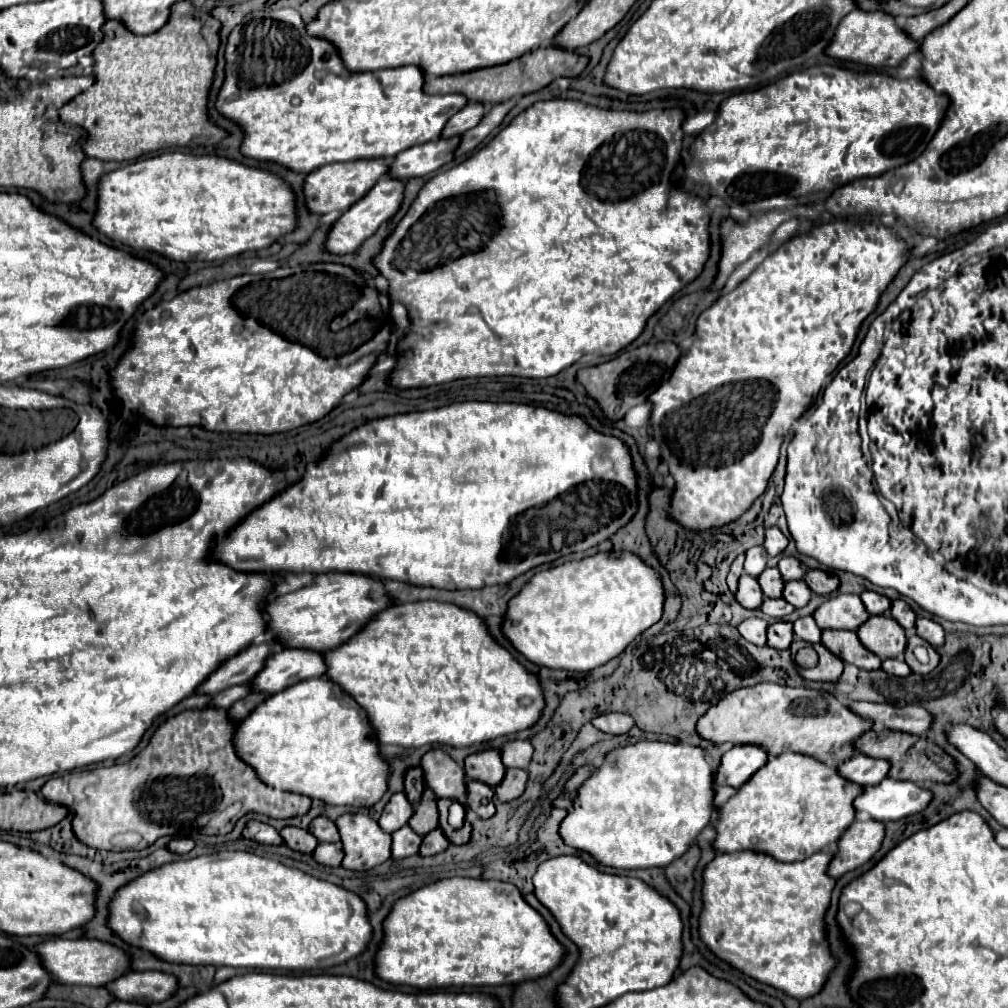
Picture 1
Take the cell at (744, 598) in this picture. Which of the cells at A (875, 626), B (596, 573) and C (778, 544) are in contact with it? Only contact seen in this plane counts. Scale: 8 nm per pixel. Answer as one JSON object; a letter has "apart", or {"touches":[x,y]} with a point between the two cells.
{"A":"apart","B":"apart","C":"apart"}

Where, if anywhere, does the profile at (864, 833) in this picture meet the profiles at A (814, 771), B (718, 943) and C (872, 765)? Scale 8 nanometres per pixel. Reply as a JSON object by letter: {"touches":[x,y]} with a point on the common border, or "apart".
{"A":{"touches":[844,829]},"B":{"touches":[828,865]},"C":"apart"}

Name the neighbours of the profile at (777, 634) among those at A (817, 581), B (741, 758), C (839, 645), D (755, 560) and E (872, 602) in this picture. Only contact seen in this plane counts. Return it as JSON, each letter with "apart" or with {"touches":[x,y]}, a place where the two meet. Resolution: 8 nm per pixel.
{"A":"apart","B":"apart","C":"apart","D":"apart","E":"apart"}

